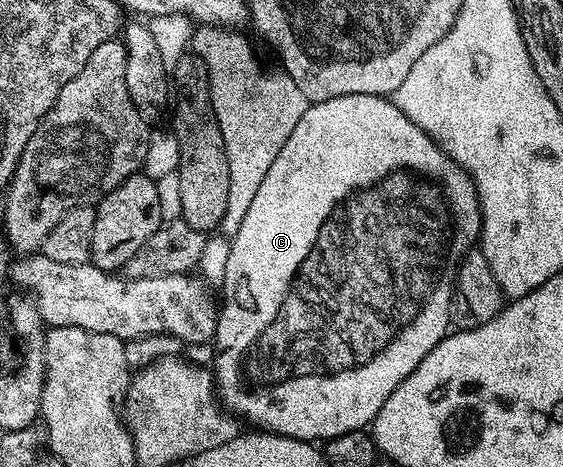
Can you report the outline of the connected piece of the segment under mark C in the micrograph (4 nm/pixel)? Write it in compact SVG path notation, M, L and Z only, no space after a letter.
M346 94L342 98L330 98L317 104L309 103L306 114L302 114L302 118L298 122L298 126L294 126L290 138L286 138L286 146L282 146L282 150L278 150L278 158L274 158L270 170L266 170L266 178L262 178L262 186L258 186L258 190L250 202L250 210L246 210L246 218L242 218L242 226L238 226L238 234L230 237L229 244L232 245L229 246L228 257L224 260L224 304L222 300L218 308L214 337L214 379L216 394L221 405L225 409L234 410L237 417L243 418L245 421L248 419L252 423L249 425L255 426L257 429L270 432L273 436L289 436L295 440L327 442L347 432L359 432L367 429L371 425L372 419L378 414L378 410L382 410L382 402L386 402L386 398L390 398L390 394L394 394L394 390L403 382L405 376L409 376L413 368L418 366L418 362L422 362L422 358L426 358L426 354L430 354L430 350L434 350L434 346L438 346L440 339L449 335L454 289L458 284L460 263L463 262L464 256L470 250L477 247L481 223L478 194L467 170L454 163L421 128L414 126L414 122L410 122L410 118L406 118L406 114L402 114L402 110L398 110L398 106L391 99L370 94Z

